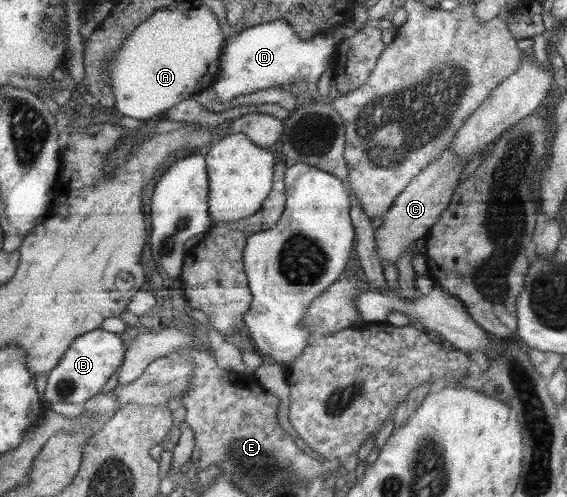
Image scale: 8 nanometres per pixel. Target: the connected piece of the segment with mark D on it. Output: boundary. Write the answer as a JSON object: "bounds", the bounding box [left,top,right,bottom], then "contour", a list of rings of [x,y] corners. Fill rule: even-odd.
{"bounds":[212,19,336,103],"contour":[[[284,19],[266,21],[234,32],[225,39],[218,58],[218,76],[212,84],[216,99],[222,103],[268,87],[289,88],[298,81],[307,82],[313,88],[330,64],[336,48],[332,30],[318,33],[312,39],[300,39]]]}

